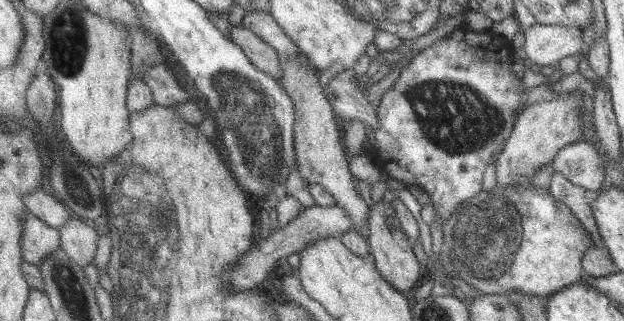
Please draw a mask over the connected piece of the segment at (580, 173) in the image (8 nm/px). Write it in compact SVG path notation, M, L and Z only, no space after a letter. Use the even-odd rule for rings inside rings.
M584 140L570 143L559 150L550 167L553 172L562 173L574 185L583 187L591 195L596 194L603 185L603 181L605 181L603 176L605 175L605 157L599 153L599 149L595 145L591 145Z

